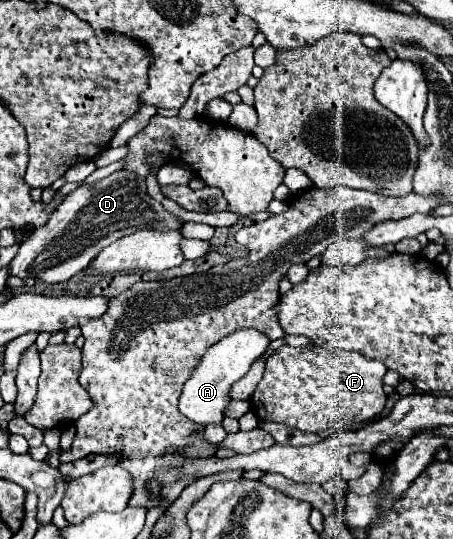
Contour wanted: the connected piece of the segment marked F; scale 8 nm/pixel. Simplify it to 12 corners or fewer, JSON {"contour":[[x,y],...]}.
{"contour":[[279,347],[249,397],[261,421],[322,439],[373,421],[387,367]]}

